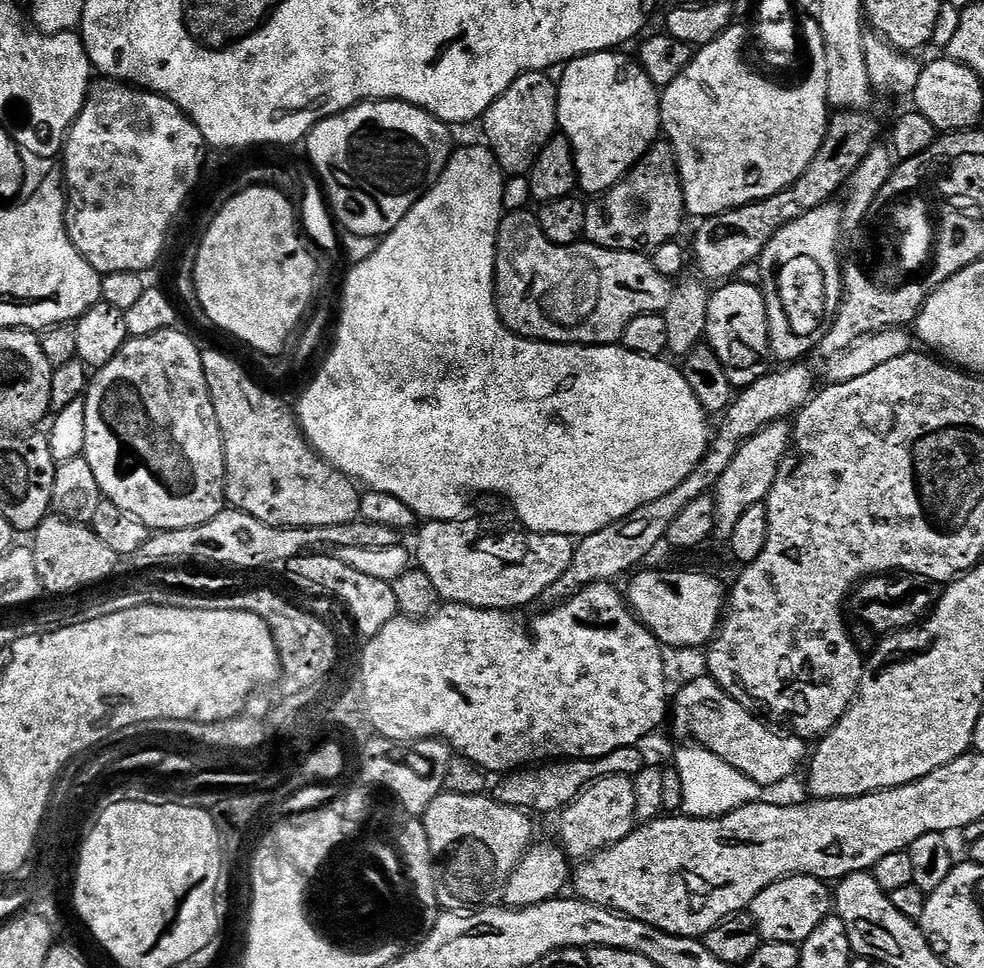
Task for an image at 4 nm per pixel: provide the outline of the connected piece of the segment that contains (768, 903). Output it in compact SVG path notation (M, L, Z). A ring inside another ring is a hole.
M788 876L774 882L754 898L750 914L758 926L758 934L763 942L790 942L804 944L814 930L829 916L834 908L834 896L825 881L813 876Z

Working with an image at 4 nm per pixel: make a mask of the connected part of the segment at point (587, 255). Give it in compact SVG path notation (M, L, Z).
M509 212L496 235L496 309L514 334L547 344L620 344L626 326L635 316L663 313L674 287L669 277L658 274L644 252L600 248L591 242L555 244L542 234L537 213Z

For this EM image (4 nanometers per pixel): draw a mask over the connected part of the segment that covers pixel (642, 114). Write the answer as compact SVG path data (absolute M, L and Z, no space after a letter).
M609 50L577 56L563 65L564 73L558 76L559 131L570 142L576 163L576 183L579 191L589 192L596 198L612 189L632 167L648 153L661 135L660 98L658 85L646 74L639 59L623 56L623 51Z

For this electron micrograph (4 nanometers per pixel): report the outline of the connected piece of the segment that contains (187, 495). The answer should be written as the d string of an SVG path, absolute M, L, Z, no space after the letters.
M179 327L167 328L149 336L134 336L125 342L122 350L114 354L114 358L106 366L102 366L91 377L83 397L86 410L86 446L84 459L90 462L90 470L94 470L94 478L98 478L101 493L114 506L122 506L134 518L146 522L146 526L156 532L166 530L186 530L190 526L202 526L202 522L210 522L226 507L224 495L224 443L222 430L218 426L218 414L214 414L214 402L210 398L210 390L206 386L206 376L202 370L202 348L198 346L186 333L180 332Z

